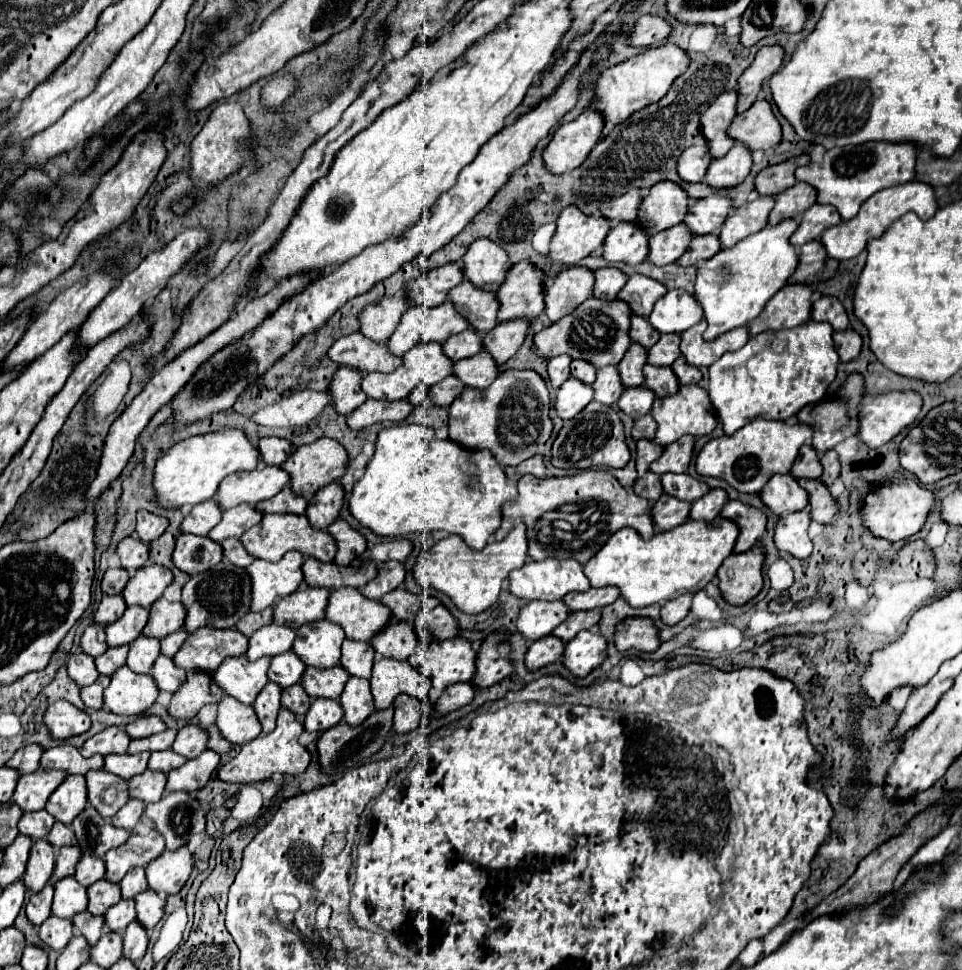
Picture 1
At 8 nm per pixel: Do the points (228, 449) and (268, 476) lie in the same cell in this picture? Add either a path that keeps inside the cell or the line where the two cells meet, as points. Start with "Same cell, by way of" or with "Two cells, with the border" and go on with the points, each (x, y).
Two cells, with the border (213, 499), (219, 485), (226, 476), (234, 474), (234, 472), (254, 470), (254, 468), (262, 465)

